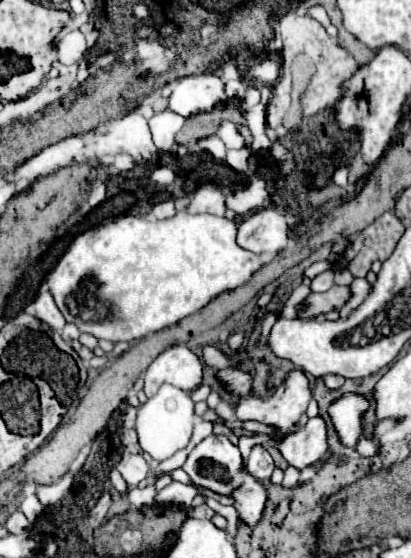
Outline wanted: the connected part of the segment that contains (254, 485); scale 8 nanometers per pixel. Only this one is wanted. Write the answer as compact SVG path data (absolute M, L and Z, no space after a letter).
M207 436L201 440L189 454L185 464L181 466L187 476L197 484L205 486L219 494L231 494L235 496L235 508L239 512L239 520L245 524L257 524L261 518L261 512L265 508L265 490L263 486L247 474L247 470L241 464L241 452L237 446L233 446L225 436Z

